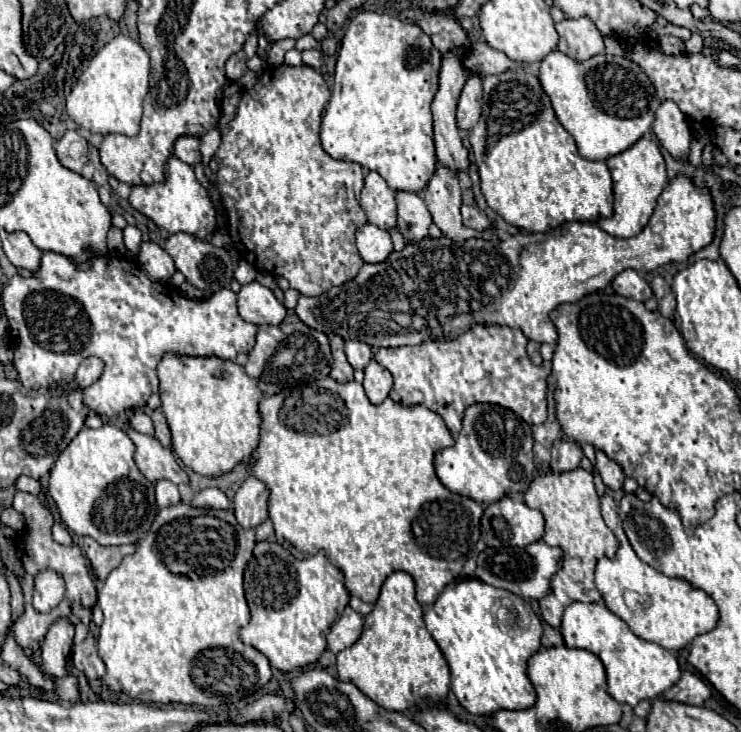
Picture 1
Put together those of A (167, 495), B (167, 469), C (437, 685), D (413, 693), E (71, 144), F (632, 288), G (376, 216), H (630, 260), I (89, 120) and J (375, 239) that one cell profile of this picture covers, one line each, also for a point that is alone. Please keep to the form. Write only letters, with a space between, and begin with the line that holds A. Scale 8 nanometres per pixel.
A
B
C D
E
F
G
H
I
J

